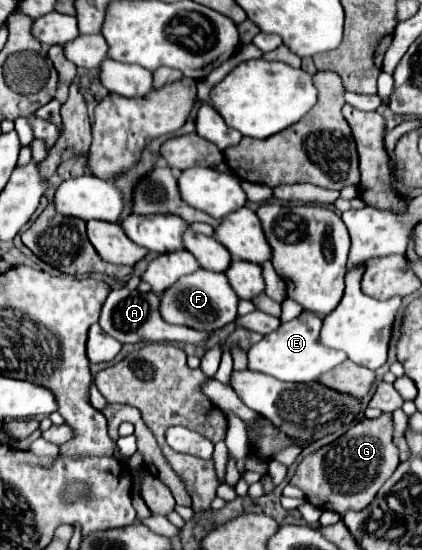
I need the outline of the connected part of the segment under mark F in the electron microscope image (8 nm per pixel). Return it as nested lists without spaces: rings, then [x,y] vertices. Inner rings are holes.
[[[206,269],[194,271],[194,275],[186,275],[184,279],[178,279],[170,291],[164,291],[160,295],[160,311],[162,319],[166,323],[194,327],[196,331],[216,331],[236,319],[236,305],[238,295],[230,287],[224,273],[214,273]]]

